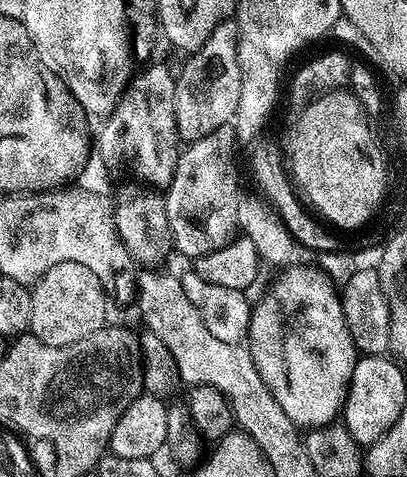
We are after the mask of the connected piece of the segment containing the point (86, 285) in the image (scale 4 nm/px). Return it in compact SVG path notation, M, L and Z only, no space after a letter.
M59 262L59 266L51 266L51 270L47 270L47 274L43 274L43 278L39 278L37 283L32 285L29 332L39 338L41 344L71 346L79 342L79 338L87 338L87 334L95 334L100 328L106 327L105 299L105 285L99 282L95 274L91 274L91 270L87 270L87 266L79 266L79 262Z

